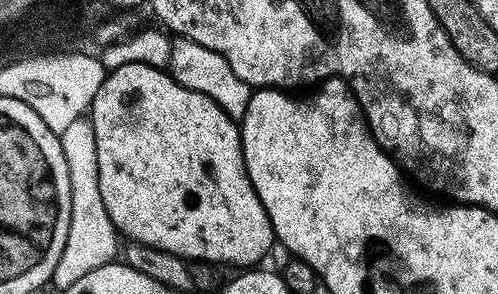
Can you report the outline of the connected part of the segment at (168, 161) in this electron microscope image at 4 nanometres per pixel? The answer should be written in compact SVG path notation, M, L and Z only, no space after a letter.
M126 63L124 66L110 70L104 76L101 87L91 104L89 119L93 123L93 135L97 135L97 175L101 183L101 200L105 203L105 211L109 213L109 219L115 224L116 230L128 242L157 247L161 251L169 251L191 263L212 261L215 265L243 265L239 267L258 266L255 264L270 251L271 245L276 244L275 232L269 223L269 215L245 167L240 126L213 99L182 86L174 80L170 72L162 68L155 68L145 63Z

